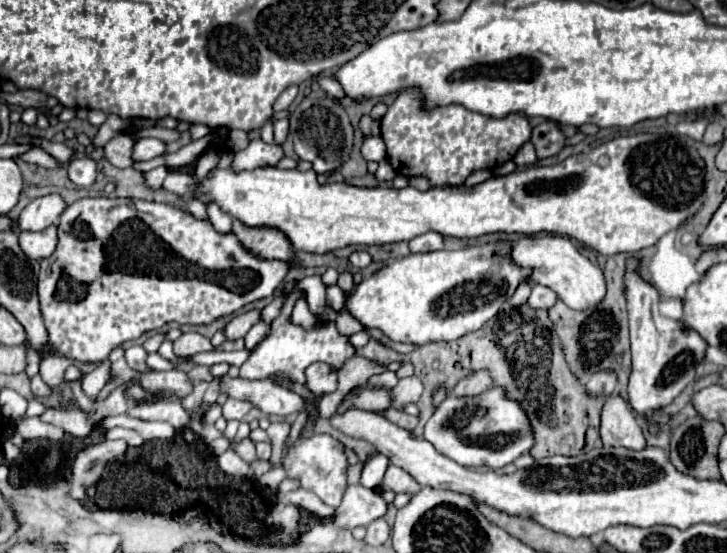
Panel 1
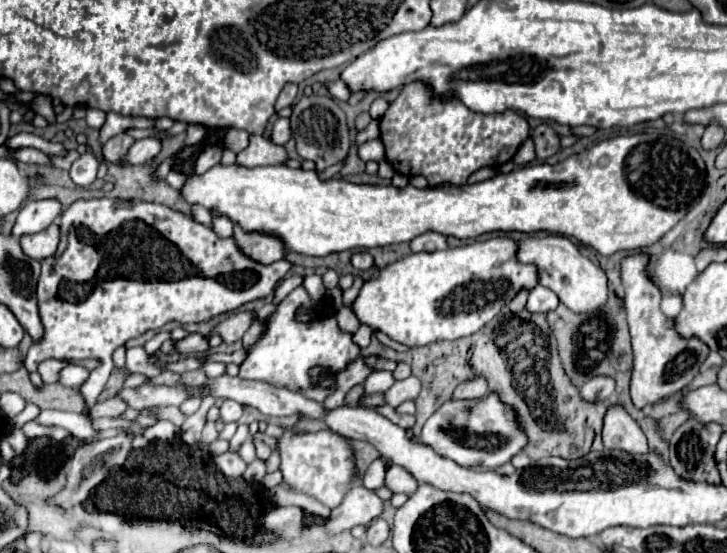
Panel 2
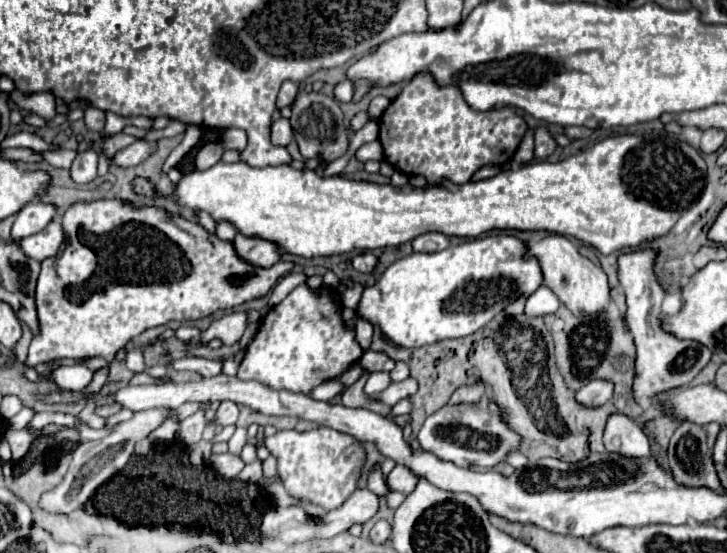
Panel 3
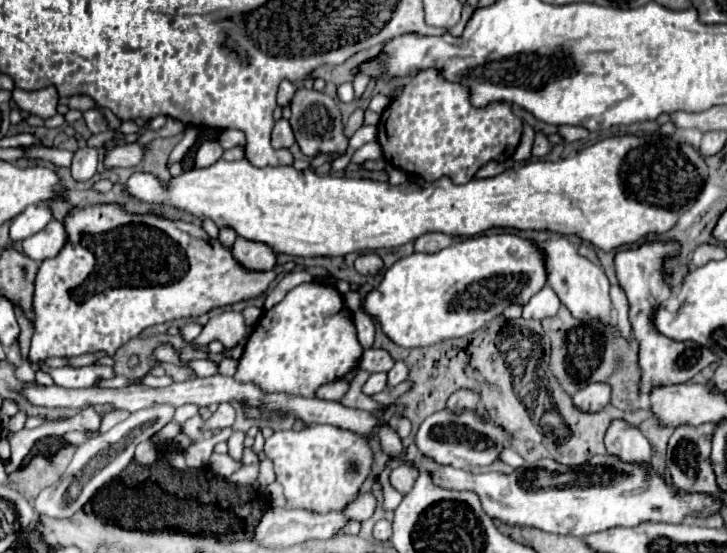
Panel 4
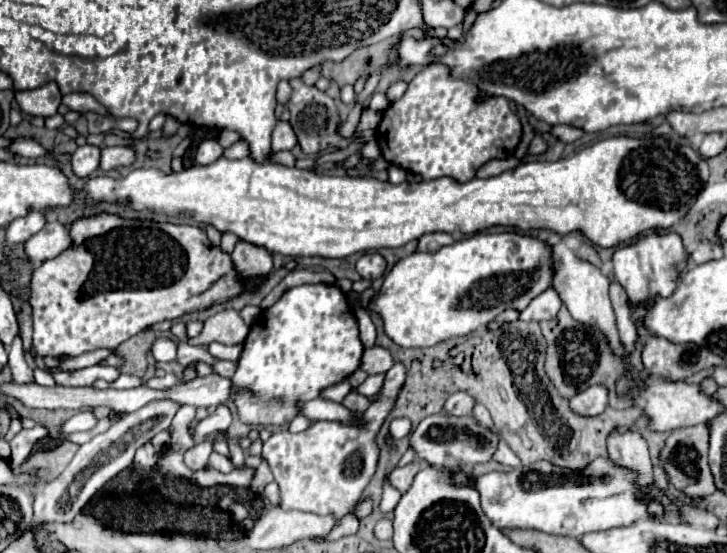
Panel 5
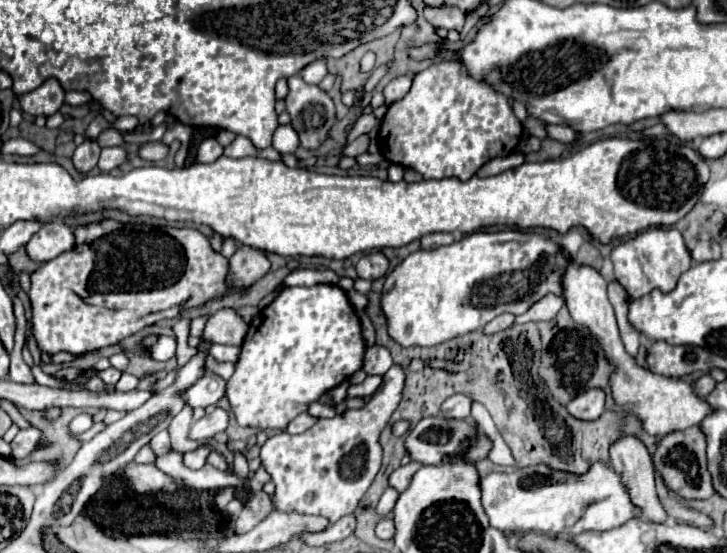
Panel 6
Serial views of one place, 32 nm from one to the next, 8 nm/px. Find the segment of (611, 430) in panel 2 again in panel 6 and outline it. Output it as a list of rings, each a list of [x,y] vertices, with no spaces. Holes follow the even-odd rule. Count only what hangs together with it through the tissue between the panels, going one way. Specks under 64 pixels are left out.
[[[624,436],[618,438],[610,446],[612,468],[624,476],[624,484],[628,484],[628,494],[632,496],[632,504],[642,510],[646,522],[664,524],[668,520],[654,486],[654,468],[646,446],[634,438]]]

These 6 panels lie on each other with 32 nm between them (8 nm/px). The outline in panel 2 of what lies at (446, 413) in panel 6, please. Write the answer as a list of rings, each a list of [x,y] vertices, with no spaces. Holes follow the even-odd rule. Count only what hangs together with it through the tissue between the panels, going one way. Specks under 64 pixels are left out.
[[[476,376],[470,382],[462,382],[454,390],[454,400],[478,400],[488,392],[488,382],[484,376]]]

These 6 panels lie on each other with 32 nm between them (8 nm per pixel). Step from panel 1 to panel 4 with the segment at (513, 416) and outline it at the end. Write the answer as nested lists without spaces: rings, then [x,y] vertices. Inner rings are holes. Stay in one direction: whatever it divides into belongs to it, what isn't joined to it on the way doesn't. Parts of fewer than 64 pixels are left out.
[[[440,410],[432,416],[428,416],[414,436],[414,444],[418,446],[418,452],[436,464],[448,464],[454,468],[464,466],[486,466],[492,464],[498,454],[502,452],[502,444],[508,444],[508,436],[498,428],[496,424],[486,424],[474,410],[464,414],[454,414],[450,410]]]

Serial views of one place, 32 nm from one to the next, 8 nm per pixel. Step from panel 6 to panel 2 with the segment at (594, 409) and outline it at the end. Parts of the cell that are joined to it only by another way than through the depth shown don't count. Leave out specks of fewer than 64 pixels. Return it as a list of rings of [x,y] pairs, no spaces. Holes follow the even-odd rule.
[[[594,376],[580,388],[580,398],[588,402],[602,402],[614,394],[614,380],[606,376]]]

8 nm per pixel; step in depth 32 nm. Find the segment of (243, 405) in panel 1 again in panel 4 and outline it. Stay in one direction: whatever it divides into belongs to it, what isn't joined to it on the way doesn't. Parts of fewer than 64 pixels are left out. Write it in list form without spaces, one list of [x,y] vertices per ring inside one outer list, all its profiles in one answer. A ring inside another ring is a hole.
[[[226,402],[226,404],[220,404],[218,408],[216,408],[216,412],[208,418],[208,420],[204,420],[204,424],[202,424],[202,432],[214,432],[214,430],[218,430],[218,428],[228,428],[228,426],[232,426],[234,424],[234,416],[236,416],[236,412],[234,412],[234,408]]]

